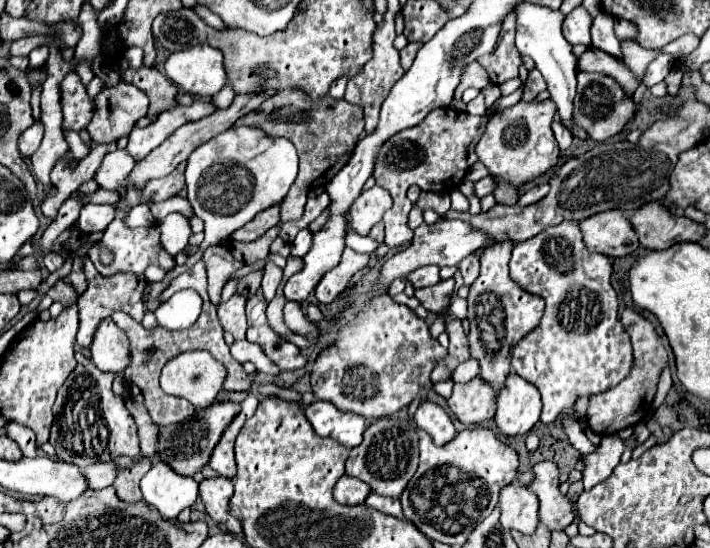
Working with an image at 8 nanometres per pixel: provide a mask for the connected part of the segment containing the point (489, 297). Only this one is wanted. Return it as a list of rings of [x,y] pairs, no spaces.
[[[495,241],[487,245],[481,251],[481,273],[475,279],[475,283],[469,289],[469,347],[471,357],[475,357],[481,365],[481,377],[491,383],[495,389],[501,389],[505,383],[505,377],[511,369],[511,347],[525,337],[531,329],[537,327],[541,315],[543,315],[543,299],[531,293],[525,293],[525,289],[519,289],[519,285],[509,277],[509,259],[511,259],[513,241]]]

